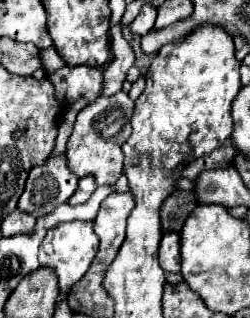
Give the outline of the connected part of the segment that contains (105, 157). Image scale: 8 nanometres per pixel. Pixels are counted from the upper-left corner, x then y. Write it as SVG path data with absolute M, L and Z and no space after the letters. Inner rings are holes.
M123 91L113 97L99 97L97 101L87 105L77 115L77 123L67 141L67 159L71 173L75 173L77 177L91 175L95 177L97 185L113 185L123 173L121 145L131 135L131 115L133 101Z

